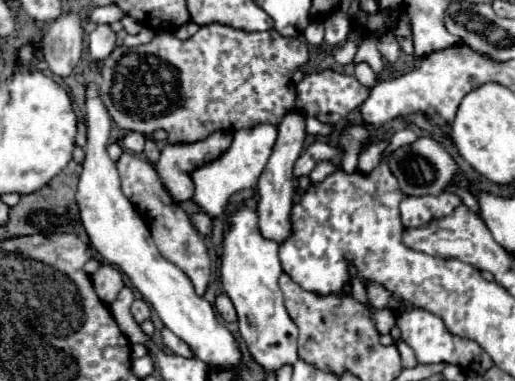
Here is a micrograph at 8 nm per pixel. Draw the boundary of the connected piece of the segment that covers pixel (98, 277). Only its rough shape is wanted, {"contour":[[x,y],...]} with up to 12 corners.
{"contour":[[103,264],[91,278],[97,296],[111,304],[121,290],[121,272]]}

